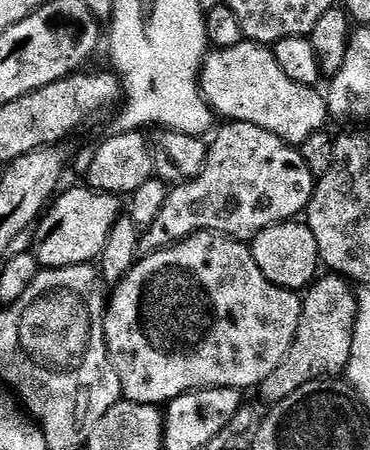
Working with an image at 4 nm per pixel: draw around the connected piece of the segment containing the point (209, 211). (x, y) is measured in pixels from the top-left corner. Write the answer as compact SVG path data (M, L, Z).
M235 120L222 125L209 144L201 173L185 184L170 187L159 216L144 229L146 253L170 248L197 232L220 232L249 242L260 231L292 221L308 209L315 177L296 147L254 124Z

